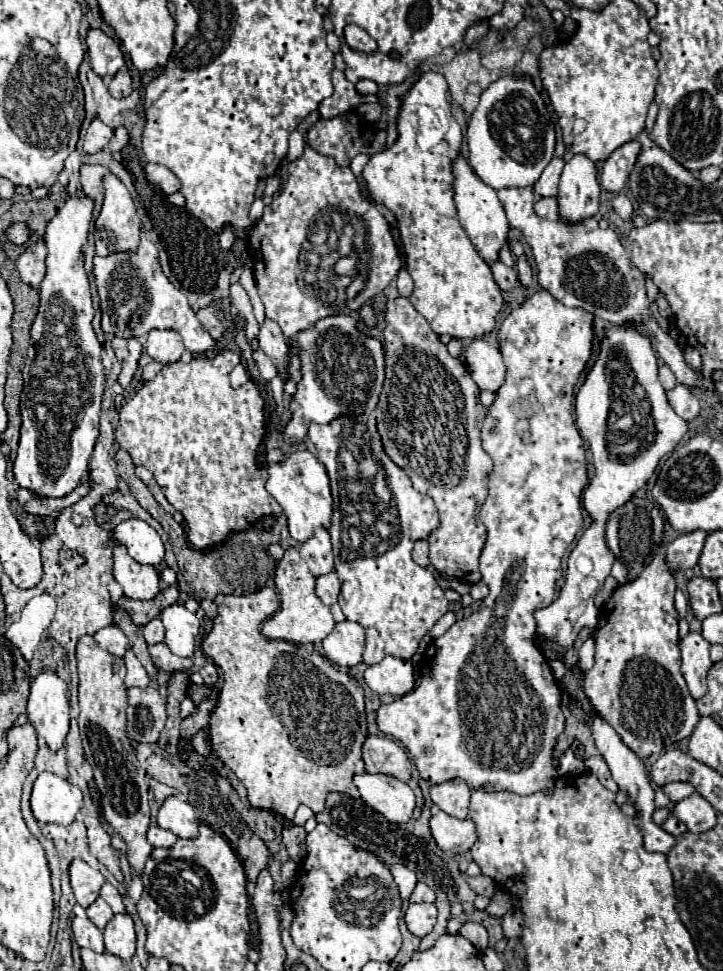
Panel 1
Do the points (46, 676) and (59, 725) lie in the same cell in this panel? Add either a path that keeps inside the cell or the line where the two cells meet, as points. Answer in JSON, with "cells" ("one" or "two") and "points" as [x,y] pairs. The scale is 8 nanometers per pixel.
{"cells":"one","points":[[51,701]]}

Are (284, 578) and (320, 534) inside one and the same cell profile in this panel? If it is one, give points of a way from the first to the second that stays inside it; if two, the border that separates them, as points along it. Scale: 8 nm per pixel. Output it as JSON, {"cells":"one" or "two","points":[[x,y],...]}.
{"cells":"two","points":[[298,547],[301,557],[307,562],[307,565],[309,566],[311,573],[316,578]]}

